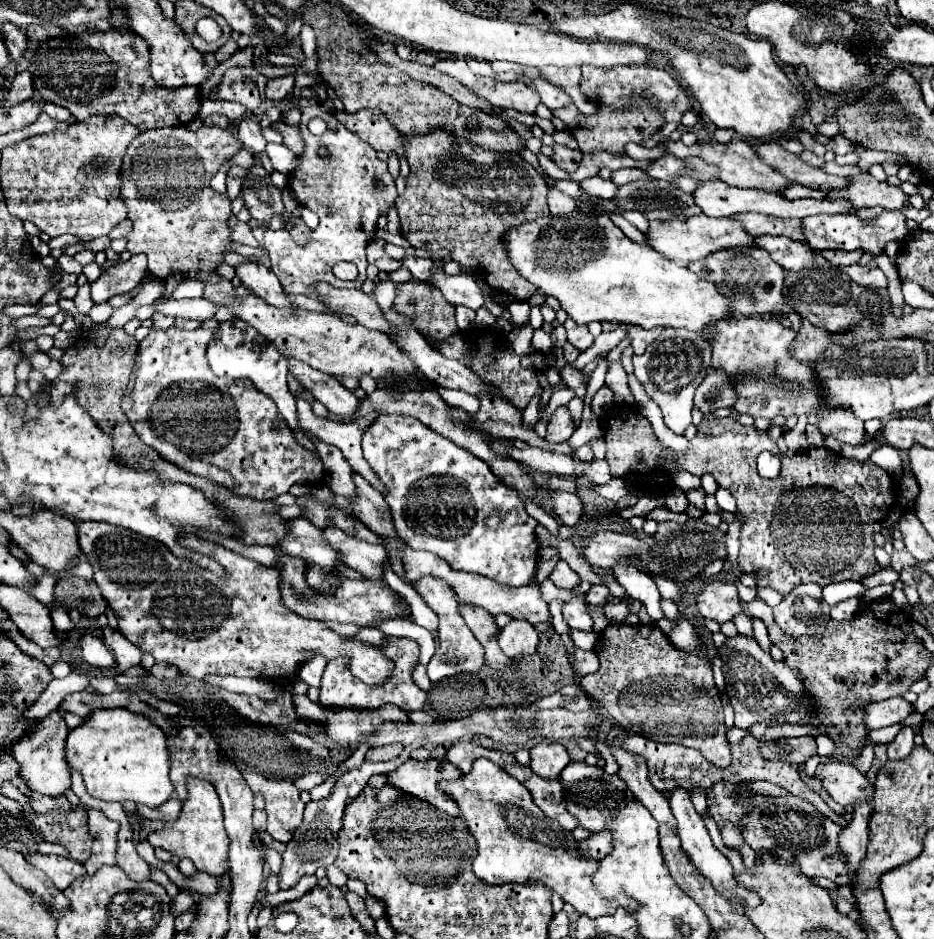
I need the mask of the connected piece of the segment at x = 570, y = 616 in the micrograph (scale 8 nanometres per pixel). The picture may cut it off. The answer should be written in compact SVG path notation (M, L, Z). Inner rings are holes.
M572 597L570 601L566 601L562 605L562 615L564 621L572 627L572 629L580 629L580 631L590 631L592 629L592 619L586 611L586 605L580 597Z

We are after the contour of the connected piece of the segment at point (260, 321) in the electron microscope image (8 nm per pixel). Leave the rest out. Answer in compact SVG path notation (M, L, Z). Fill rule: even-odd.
M234 287L236 303L224 305L228 313L232 313L236 319L244 321L246 325L254 327L266 341L270 341L282 355L296 357L310 367L328 373L328 375L350 375L360 377L368 373L374 379L388 377L392 373L412 373L416 367L412 367L412 361L392 345L392 341L386 337L386 333L366 329L362 325L346 325L340 321L338 315L308 311L302 307L274 307L260 297L248 293L244 287Z

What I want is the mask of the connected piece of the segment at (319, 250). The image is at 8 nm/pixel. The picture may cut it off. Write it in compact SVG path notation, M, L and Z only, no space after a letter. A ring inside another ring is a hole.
M304 105L300 107L300 135L304 139L304 153L296 169L288 175L288 183L294 191L296 201L306 205L319 216L319 224L306 245L300 247L291 239L290 232L285 229L267 229L264 233L265 249L269 252L271 270L280 279L286 293L294 295L312 295L312 285L316 281L326 281L332 287L348 287L358 289L366 279L366 245L374 239L376 223L380 215L388 215L396 199L396 185L388 171L386 161L378 159L376 151L360 141L354 133L350 133L344 125L340 125L328 111L320 105ZM312 117L320 117L326 121L324 135L316 137L308 131L308 121ZM318 145L326 145L330 149L330 161L322 159L316 149ZM370 177L380 177L386 185L384 191L374 191L370 187ZM330 189L336 189L330 193ZM340 261L350 261L358 267L358 277L354 281L340 281L334 277L332 267Z

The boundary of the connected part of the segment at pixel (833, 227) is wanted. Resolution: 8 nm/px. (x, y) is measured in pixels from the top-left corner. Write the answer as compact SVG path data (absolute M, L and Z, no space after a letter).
M882 211L878 217L870 221L862 221L858 215L814 215L814 217L802 219L802 233L806 237L804 241L812 249L820 249L820 251L824 249L846 249L846 251L864 249L864 251L878 255L888 241L902 239L909 232L906 227L906 217L900 211Z

